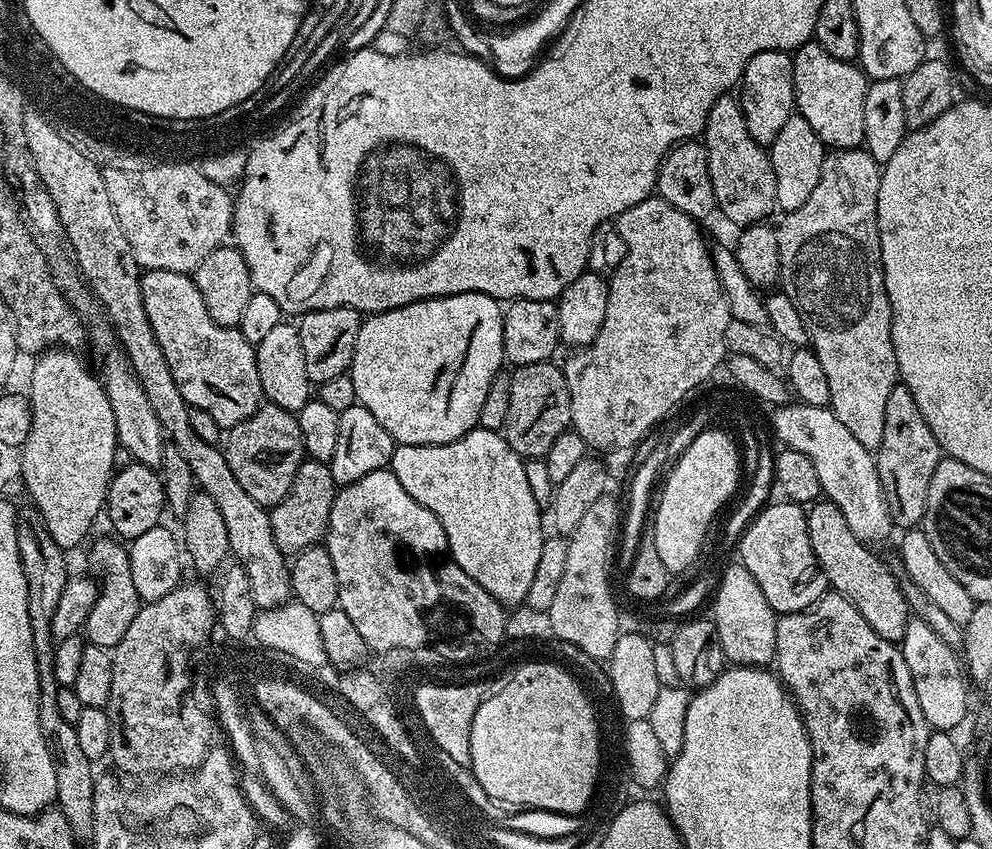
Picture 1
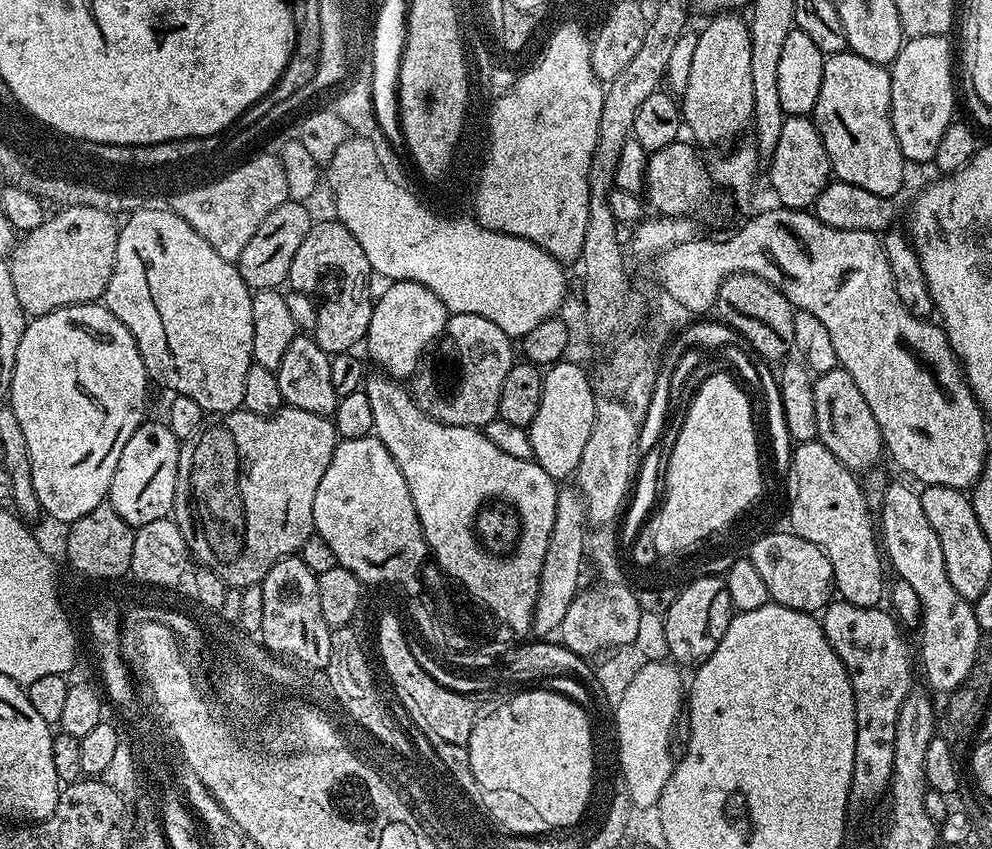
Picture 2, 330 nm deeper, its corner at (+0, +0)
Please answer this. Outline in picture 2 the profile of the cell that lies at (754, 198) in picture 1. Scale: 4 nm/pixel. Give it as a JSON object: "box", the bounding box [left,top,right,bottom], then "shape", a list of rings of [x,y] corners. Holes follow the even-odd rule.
{"box":[682,14,754,144],"shape":[[[720,14],[704,29],[699,29],[694,59],[690,65],[690,78],[686,82],[686,90],[682,93],[682,120],[692,131],[691,139],[700,144],[728,144],[735,136],[752,128],[754,114],[754,85],[750,75],[750,30],[749,21],[740,14]]]}

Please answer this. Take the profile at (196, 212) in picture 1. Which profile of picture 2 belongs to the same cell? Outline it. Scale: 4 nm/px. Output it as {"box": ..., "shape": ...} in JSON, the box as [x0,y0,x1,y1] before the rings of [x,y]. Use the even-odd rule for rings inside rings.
{"box":[176,158,290,262],"shape":[[[269,158],[256,160],[256,163],[217,184],[216,188],[181,194],[176,200],[176,209],[182,219],[190,222],[190,226],[194,226],[194,230],[198,230],[198,234],[202,234],[202,238],[222,254],[222,258],[236,262],[242,250],[246,250],[246,242],[254,238],[254,230],[266,222],[266,214],[278,210],[278,206],[290,199],[284,191],[284,175],[276,161]]]}

